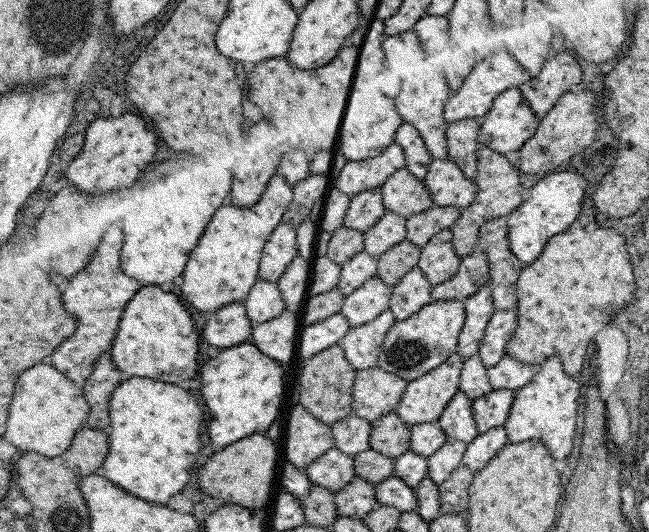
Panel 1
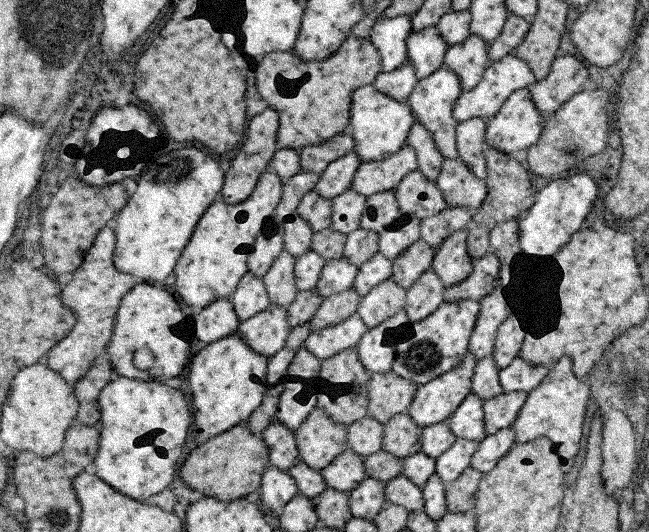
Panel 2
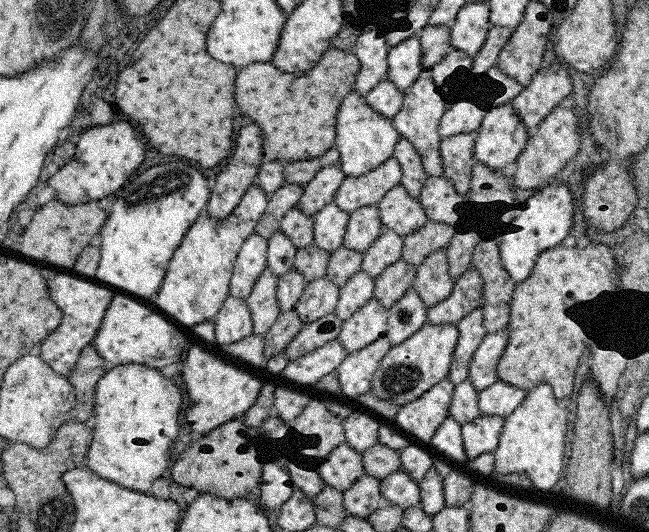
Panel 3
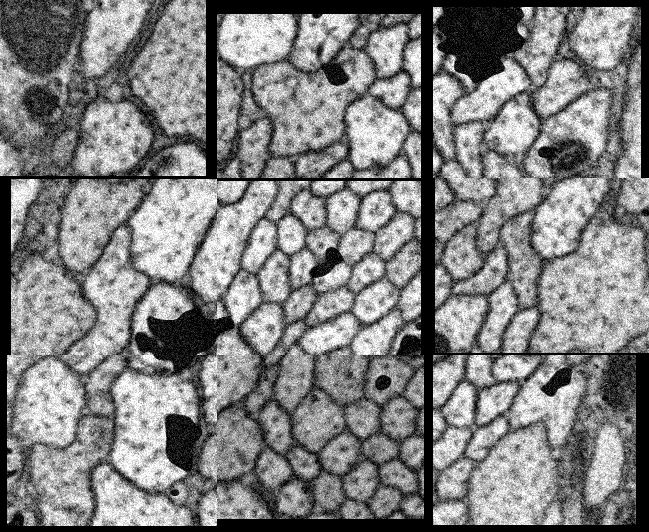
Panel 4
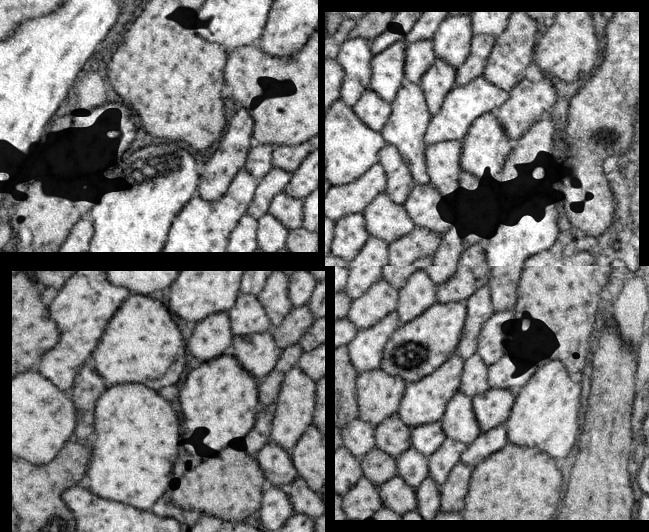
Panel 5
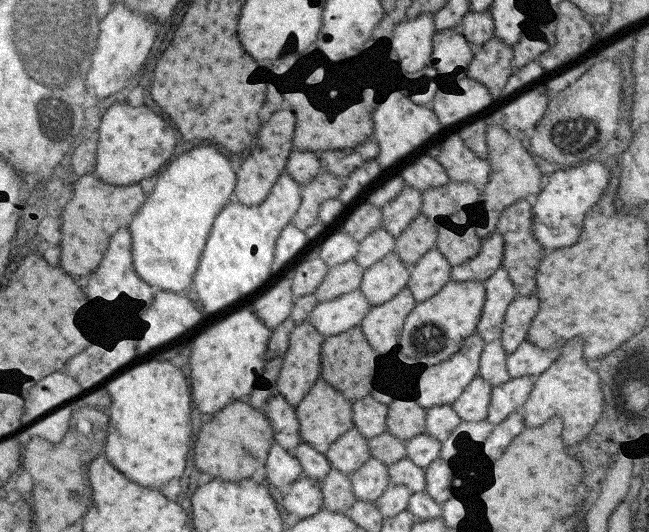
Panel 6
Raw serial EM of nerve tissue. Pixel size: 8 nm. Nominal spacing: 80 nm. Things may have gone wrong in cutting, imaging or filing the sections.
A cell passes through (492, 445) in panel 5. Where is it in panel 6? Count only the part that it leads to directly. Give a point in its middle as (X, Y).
(502, 434)

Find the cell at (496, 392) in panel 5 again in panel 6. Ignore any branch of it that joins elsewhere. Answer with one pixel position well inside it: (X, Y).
(504, 399)

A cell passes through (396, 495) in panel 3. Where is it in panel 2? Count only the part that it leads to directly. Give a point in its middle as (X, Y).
(400, 490)

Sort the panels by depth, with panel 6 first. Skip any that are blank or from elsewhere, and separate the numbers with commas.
6, 4, 2, 1, 3, 5

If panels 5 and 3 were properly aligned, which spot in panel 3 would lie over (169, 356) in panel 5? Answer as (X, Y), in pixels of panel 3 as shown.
(164, 335)

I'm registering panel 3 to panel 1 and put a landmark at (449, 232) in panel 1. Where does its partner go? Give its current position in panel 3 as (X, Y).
(451, 247)

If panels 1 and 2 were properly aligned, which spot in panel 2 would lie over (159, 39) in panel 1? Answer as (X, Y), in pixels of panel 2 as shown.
(158, 35)

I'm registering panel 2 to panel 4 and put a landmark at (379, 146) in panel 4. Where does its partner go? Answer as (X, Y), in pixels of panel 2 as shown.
(391, 133)

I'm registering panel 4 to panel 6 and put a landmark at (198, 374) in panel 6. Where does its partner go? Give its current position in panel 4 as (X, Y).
(214, 383)

